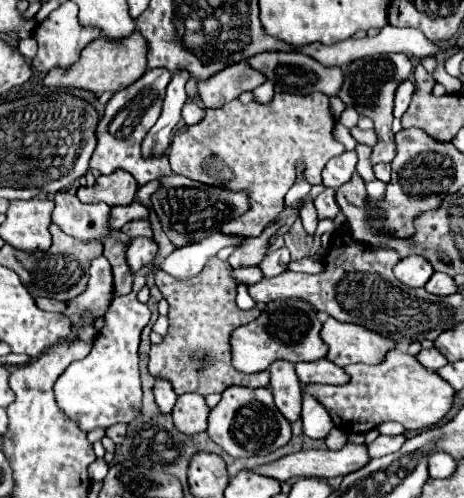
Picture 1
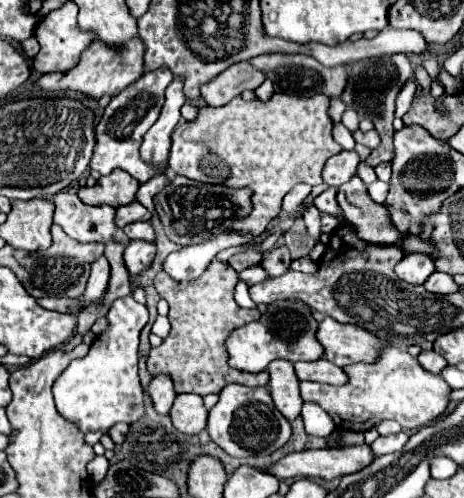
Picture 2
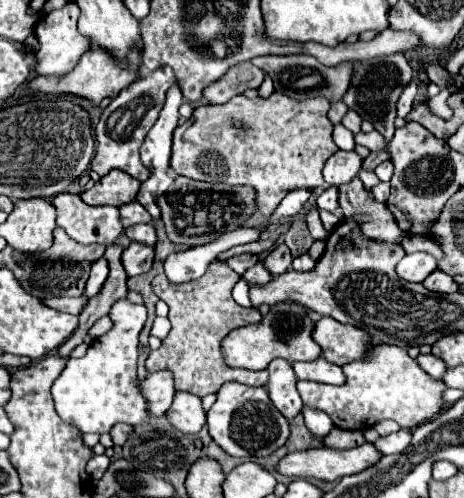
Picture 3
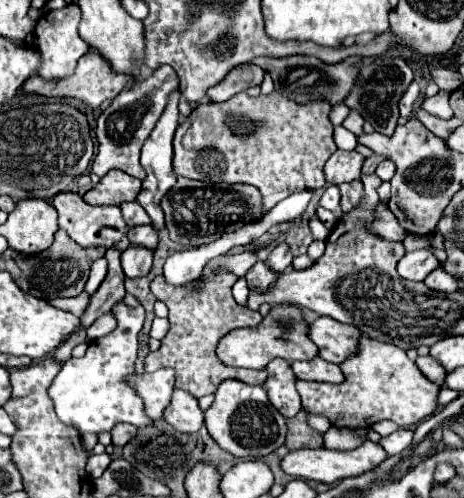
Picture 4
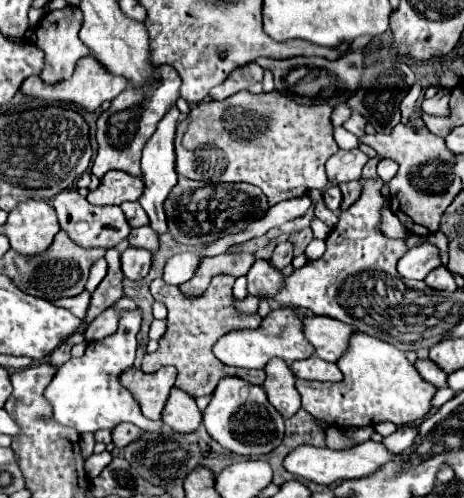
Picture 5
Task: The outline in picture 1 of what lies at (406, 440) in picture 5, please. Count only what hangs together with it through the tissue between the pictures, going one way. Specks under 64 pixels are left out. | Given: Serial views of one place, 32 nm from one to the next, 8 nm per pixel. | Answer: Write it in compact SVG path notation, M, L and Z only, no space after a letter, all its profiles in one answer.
M380 434L372 444L368 444L368 452L372 458L380 458L380 456L398 452L404 442L406 442L406 434L400 434L400 436L382 436Z

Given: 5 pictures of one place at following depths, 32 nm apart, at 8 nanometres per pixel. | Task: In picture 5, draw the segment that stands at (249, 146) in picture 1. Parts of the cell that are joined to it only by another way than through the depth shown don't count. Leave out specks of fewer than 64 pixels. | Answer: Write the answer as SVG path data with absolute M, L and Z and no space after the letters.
M248 90L238 92L226 100L200 102L190 114L176 126L176 172L190 180L202 182L248 182L262 188L268 196L270 206L302 196L314 188L324 190L328 186L326 160L340 148L332 138L332 108L322 106L300 106L280 92L252 94Z

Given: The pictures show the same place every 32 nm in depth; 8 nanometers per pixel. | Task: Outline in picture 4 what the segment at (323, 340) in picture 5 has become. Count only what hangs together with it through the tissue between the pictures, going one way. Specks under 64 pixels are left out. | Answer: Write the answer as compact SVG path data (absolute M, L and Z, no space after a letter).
M316 318L308 324L308 336L318 346L318 356L326 362L340 364L356 348L356 338L360 336L358 328L342 324L332 318Z

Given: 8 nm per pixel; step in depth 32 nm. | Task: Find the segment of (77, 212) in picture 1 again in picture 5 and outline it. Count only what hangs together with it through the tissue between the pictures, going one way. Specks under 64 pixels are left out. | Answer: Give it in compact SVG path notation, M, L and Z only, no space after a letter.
M76 190L60 192L54 198L52 206L58 214L60 228L82 248L106 248L106 250L114 248L124 238L128 238L128 234L132 230L124 212L120 210L120 206L94 206L84 196L80 196Z

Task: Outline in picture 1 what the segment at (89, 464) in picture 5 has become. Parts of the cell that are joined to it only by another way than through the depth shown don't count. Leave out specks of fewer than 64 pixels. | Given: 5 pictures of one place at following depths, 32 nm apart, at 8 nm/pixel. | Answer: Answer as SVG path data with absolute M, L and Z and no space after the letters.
M96 458L96 460L88 466L88 474L90 474L92 482L100 482L100 480L104 480L106 472L108 472L108 464L106 464L104 458Z

